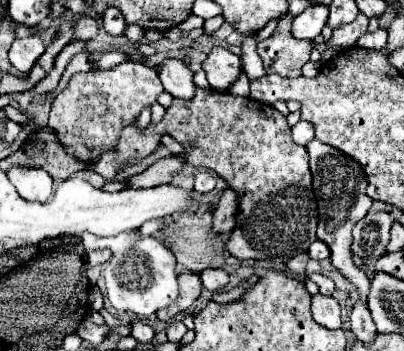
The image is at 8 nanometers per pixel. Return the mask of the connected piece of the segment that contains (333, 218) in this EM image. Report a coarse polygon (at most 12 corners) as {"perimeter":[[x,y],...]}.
{"perimeter":[[309,141],[317,239],[367,299],[351,229],[373,203],[365,173],[339,149]]}

